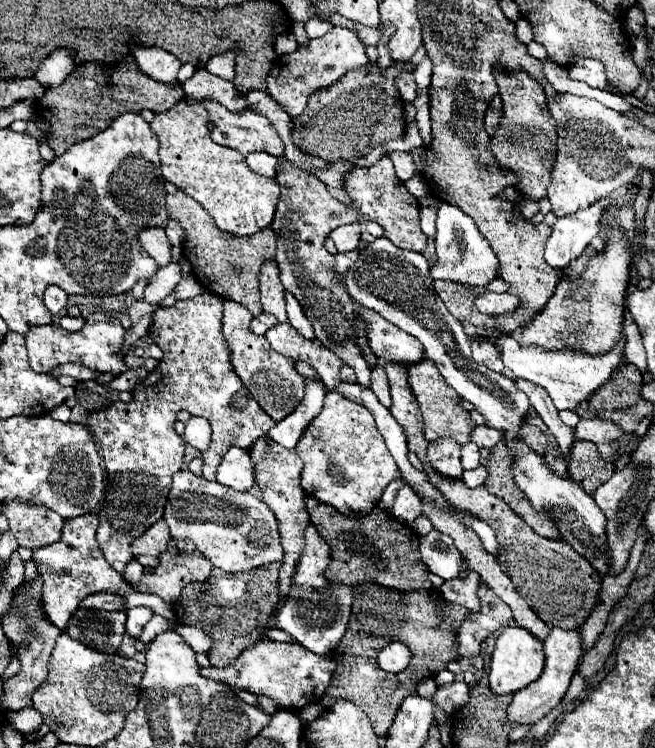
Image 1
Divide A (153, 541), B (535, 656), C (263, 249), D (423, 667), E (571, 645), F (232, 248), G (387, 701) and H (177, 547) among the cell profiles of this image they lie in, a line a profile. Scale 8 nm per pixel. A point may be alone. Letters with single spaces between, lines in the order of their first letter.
A
B
C F
D G
E
H

